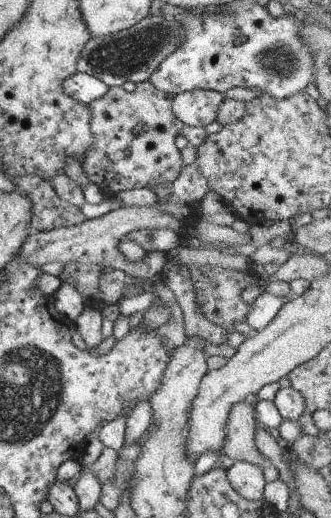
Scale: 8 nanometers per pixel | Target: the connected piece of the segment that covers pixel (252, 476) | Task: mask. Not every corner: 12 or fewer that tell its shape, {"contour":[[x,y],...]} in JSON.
{"contour":[[246,461],[226,470],[232,488],[250,501],[263,499],[268,472]]}

